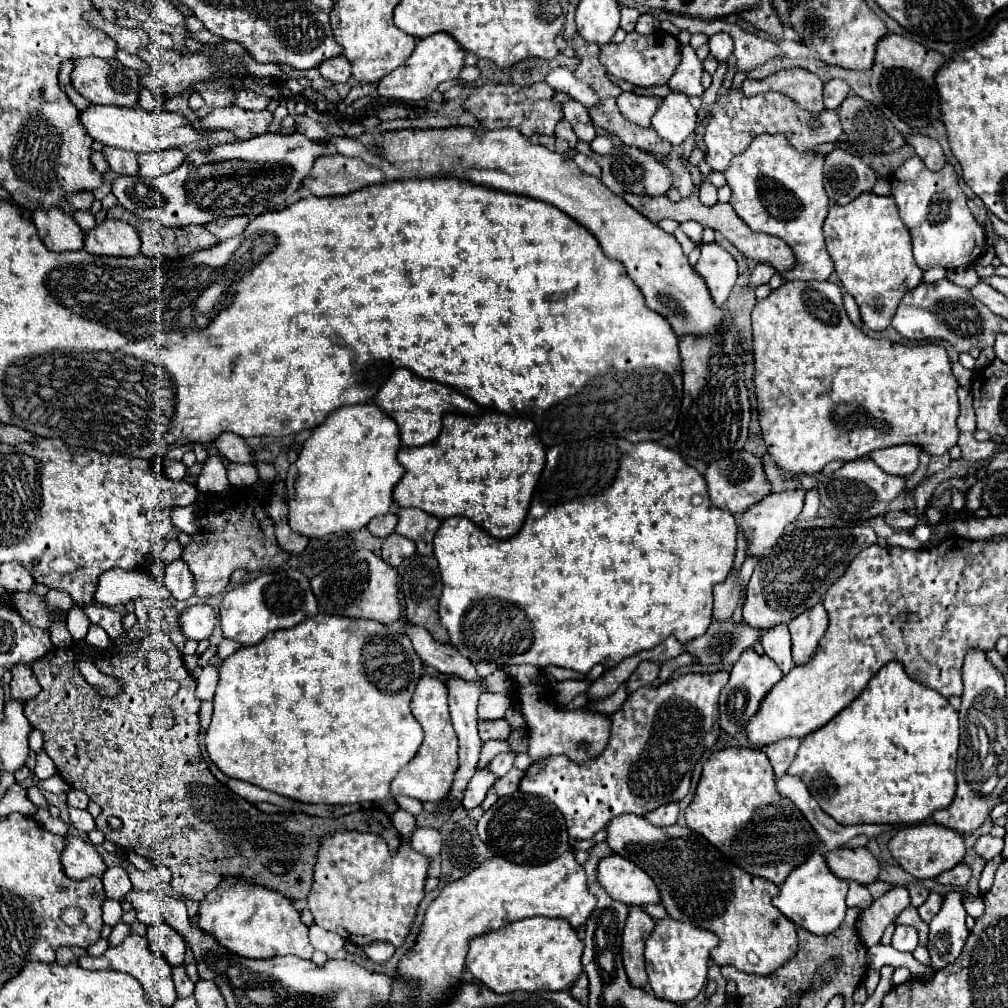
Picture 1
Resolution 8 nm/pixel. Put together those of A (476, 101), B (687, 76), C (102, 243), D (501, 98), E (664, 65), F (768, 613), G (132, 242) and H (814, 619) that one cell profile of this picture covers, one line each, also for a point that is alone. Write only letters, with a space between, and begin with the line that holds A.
A D
B
C G
E
F
H

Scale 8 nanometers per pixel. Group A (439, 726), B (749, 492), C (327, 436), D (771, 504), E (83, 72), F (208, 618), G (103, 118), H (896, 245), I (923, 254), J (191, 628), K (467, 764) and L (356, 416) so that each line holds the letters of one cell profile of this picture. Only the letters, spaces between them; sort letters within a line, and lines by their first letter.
A
B
C L
D
E
F J
G
H
I
K

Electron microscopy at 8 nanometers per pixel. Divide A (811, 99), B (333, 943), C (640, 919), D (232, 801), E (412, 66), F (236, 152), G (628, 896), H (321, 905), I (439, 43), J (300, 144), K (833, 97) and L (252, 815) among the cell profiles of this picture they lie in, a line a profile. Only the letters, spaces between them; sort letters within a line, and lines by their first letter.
A
B
C
D L
E I
F J
G
H
K

